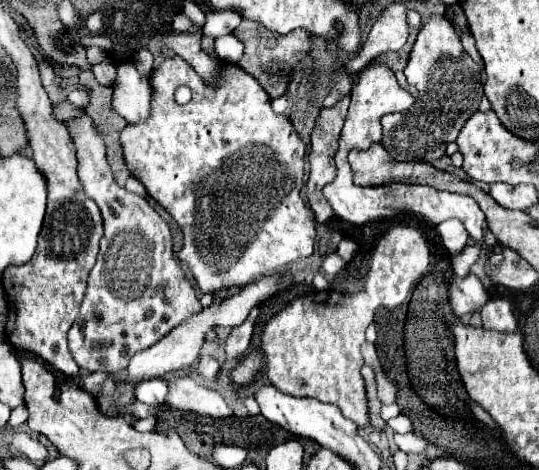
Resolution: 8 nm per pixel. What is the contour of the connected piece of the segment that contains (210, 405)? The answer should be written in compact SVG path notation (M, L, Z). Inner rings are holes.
M188 375L168 381L166 403L176 409L196 411L200 415L210 415L216 419L232 417L230 407L226 405L218 391L208 389L204 385L196 385L196 381Z

